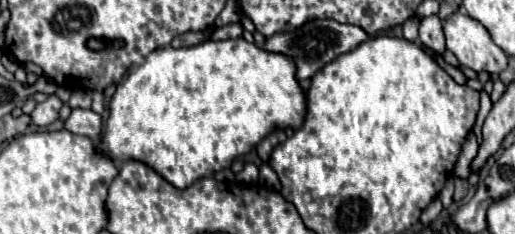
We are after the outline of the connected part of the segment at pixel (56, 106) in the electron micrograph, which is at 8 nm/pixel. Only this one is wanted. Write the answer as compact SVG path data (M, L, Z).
M50 95L46 101L36 103L36 109L30 113L32 125L46 127L46 125L54 123L54 121L58 119L58 111L60 111L60 107L62 107L62 101L60 101L56 95Z

